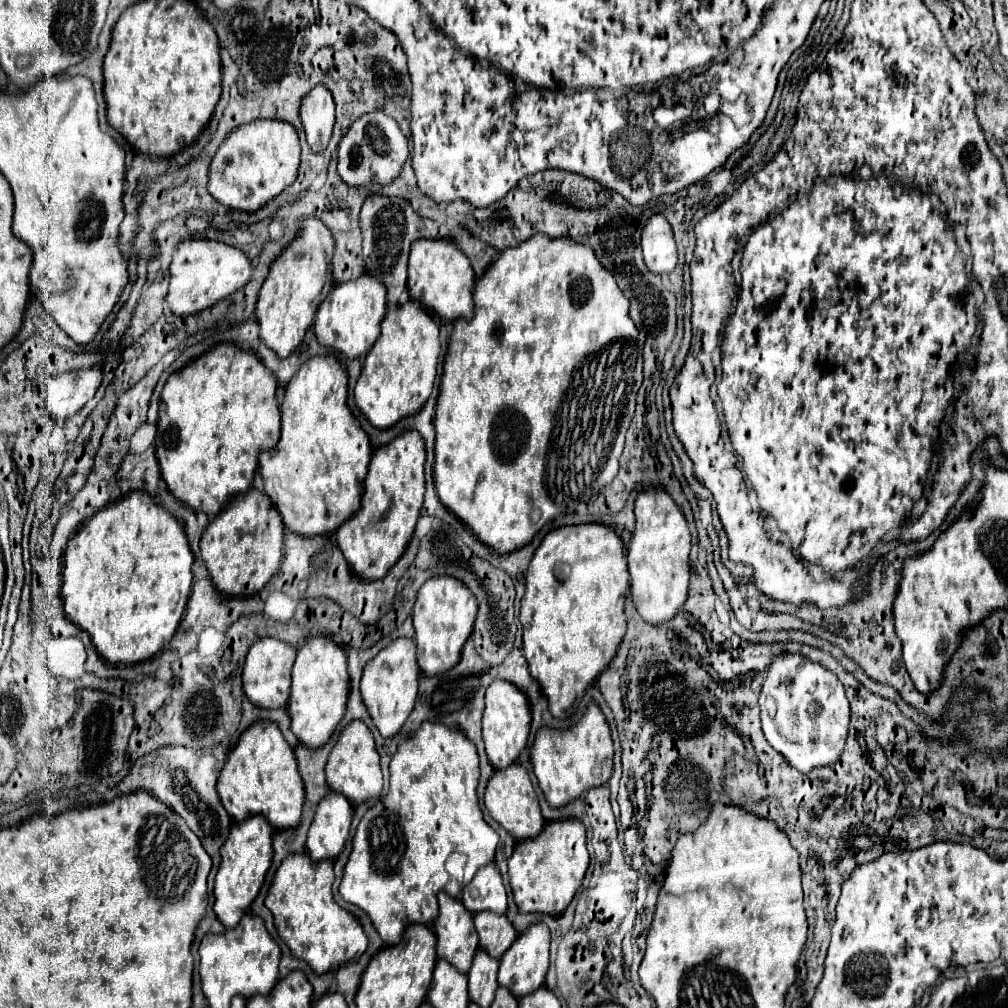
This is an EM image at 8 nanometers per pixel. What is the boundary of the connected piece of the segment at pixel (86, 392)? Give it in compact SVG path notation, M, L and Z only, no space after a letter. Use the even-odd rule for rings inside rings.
M102 367L70 371L58 375L46 385L46 407L52 419L68 419L76 415L96 393L102 381Z

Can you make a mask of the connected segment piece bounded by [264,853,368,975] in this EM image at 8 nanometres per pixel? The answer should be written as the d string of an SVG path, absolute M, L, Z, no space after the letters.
M306 853L288 855L288 859L284 859L276 869L276 875L264 901L274 915L278 935L290 947L292 955L304 959L318 975L340 963L356 961L368 945L360 921L334 901L332 883L333 861L325 859L312 863Z

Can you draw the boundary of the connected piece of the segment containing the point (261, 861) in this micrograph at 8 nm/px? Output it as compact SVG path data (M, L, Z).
M252 815L244 819L244 823L232 825L230 835L220 849L222 863L216 873L216 885L214 885L214 897L216 897L214 911L226 929L236 927L236 923L250 909L252 901L256 899L264 883L266 871L270 869L272 861L272 831L274 831L272 825L264 817Z

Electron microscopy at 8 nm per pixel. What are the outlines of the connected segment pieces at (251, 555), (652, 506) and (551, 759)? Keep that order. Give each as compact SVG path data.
M248 489L244 495L236 495L206 527L200 539L202 561L210 573L210 579L218 593L224 597L256 595L270 577L278 571L282 559L284 523L266 493Z
M662 485L638 493L634 515L636 529L628 545L630 595L640 617L646 623L660 625L676 615L688 593L690 531L682 509L672 501Z
M594 701L586 707L582 719L566 731L540 727L530 749L534 775L550 807L562 807L586 793L590 787L608 783L612 775L612 755L612 733L606 717Z

